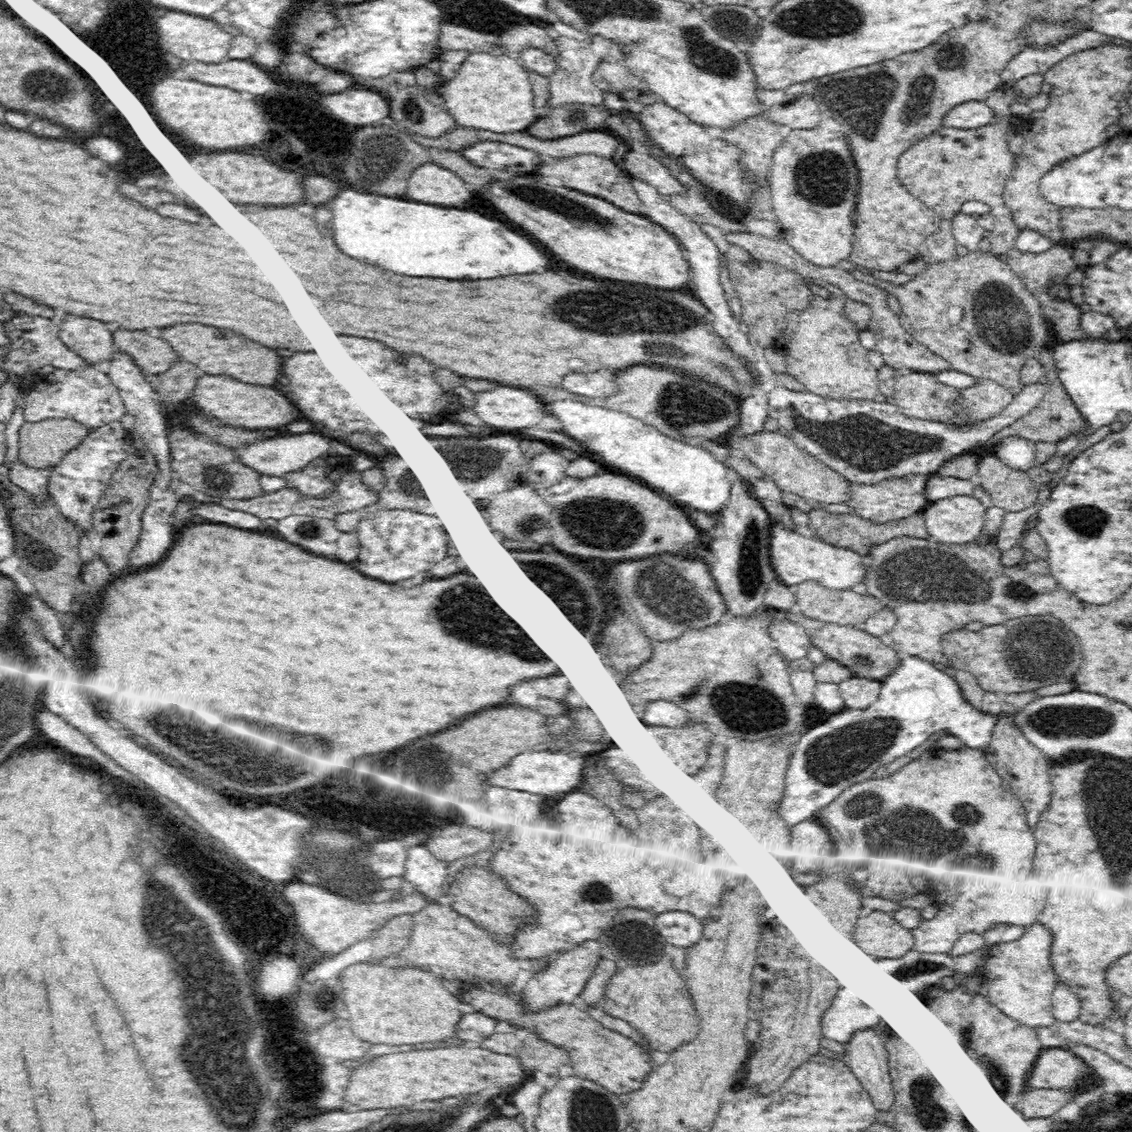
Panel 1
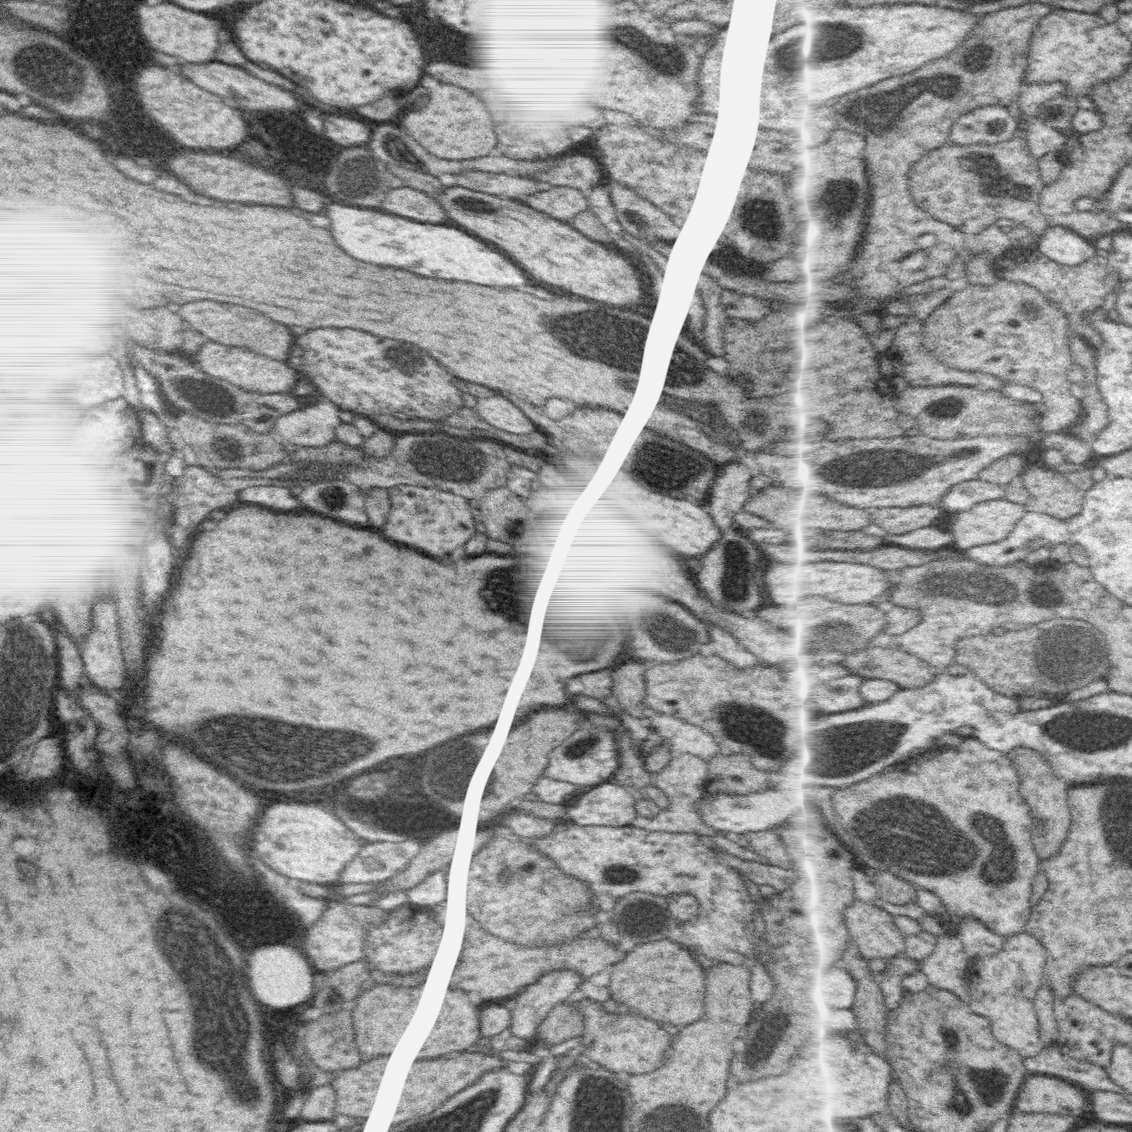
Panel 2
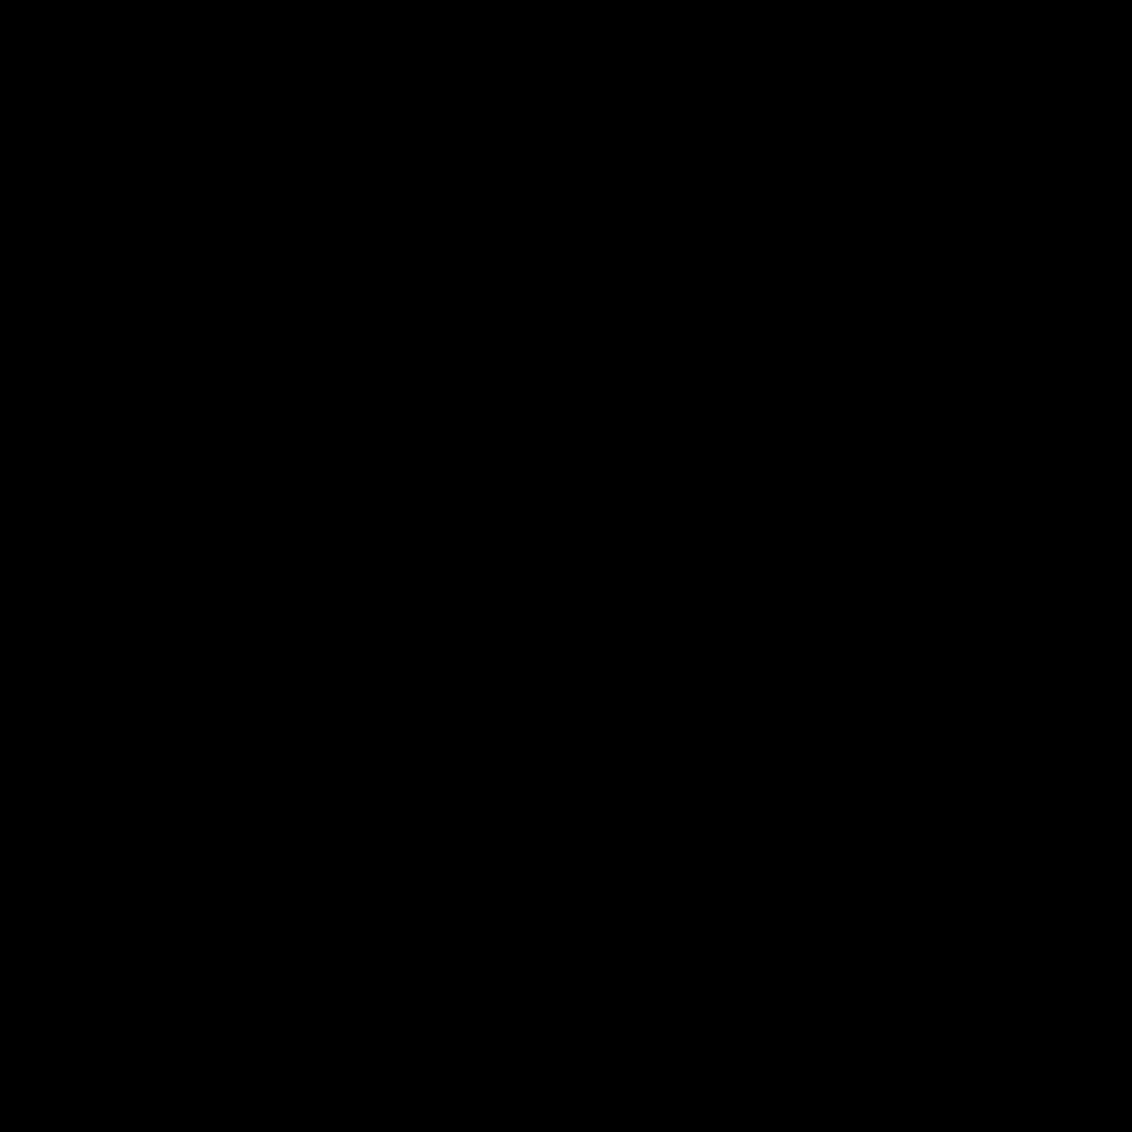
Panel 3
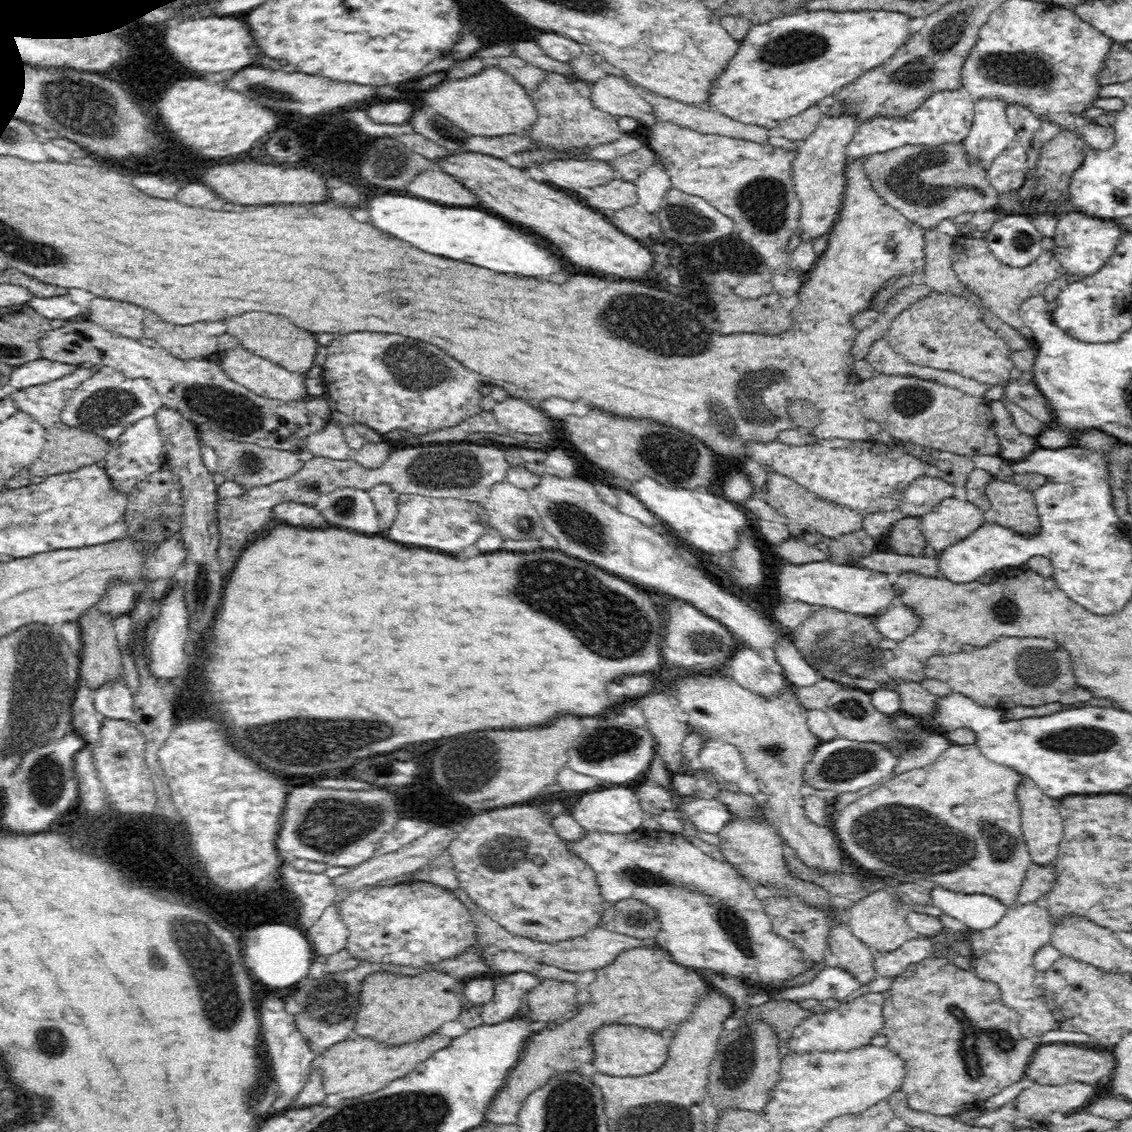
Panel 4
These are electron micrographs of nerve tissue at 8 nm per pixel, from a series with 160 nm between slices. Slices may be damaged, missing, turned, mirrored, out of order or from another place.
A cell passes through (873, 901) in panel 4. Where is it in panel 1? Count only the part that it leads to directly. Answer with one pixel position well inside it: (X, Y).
(878, 935)

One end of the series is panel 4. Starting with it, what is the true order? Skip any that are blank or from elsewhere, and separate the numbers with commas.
4, 2, 1

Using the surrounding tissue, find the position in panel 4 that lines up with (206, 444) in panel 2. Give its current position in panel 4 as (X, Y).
(225, 460)

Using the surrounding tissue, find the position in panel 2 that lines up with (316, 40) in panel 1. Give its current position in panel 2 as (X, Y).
(286, 54)

